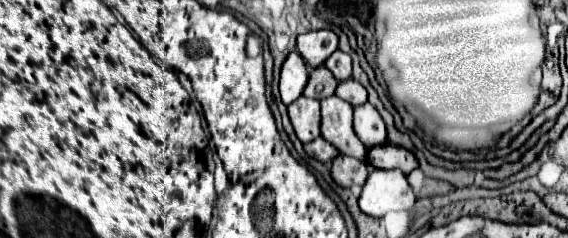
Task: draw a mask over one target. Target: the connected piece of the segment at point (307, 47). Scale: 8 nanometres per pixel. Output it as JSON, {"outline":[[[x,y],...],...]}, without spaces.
{"outline":[[[316,30],[298,36],[298,52],[310,68],[318,68],[338,48],[338,36],[332,30]]]}

